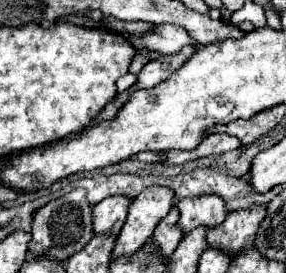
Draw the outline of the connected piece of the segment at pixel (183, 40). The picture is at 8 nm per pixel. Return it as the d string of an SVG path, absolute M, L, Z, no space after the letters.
M158 24L154 32L146 34L144 38L134 38L132 40L136 50L150 48L160 54L178 54L184 46L194 46L196 40L182 28L182 26L172 26L172 24Z

